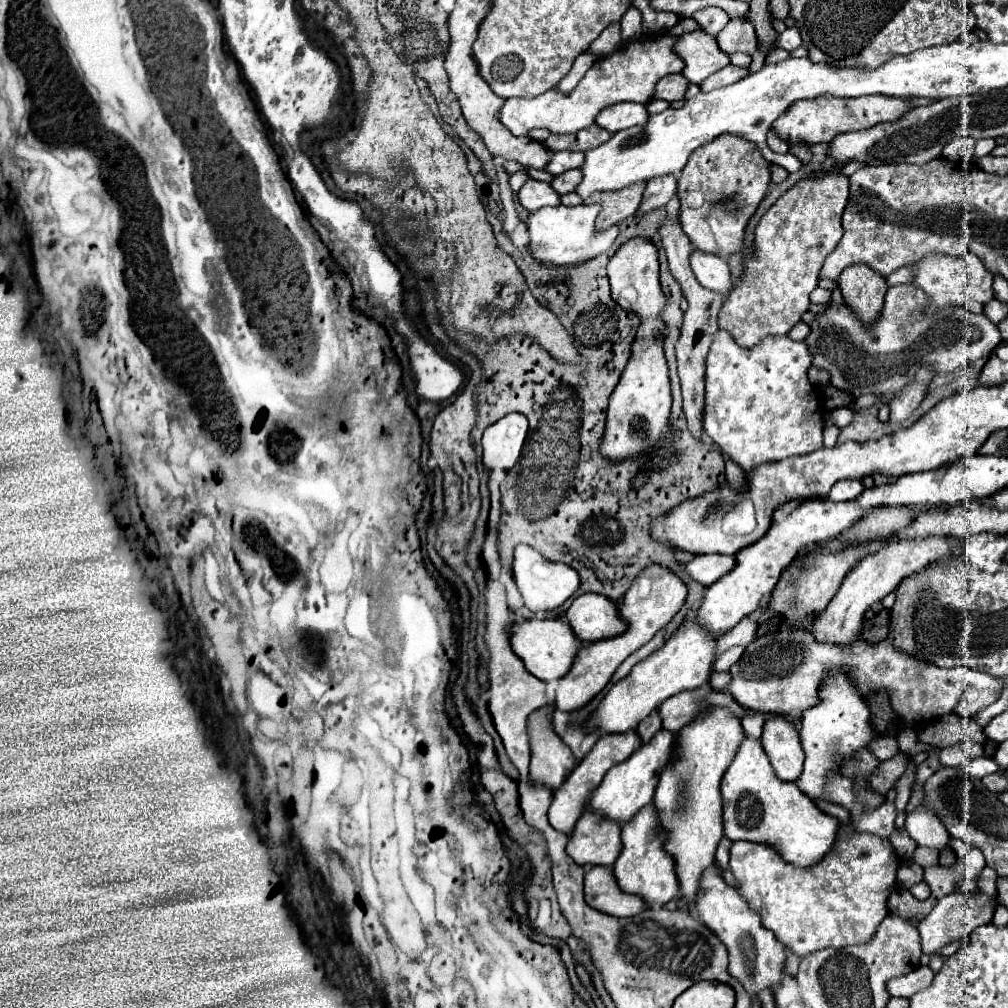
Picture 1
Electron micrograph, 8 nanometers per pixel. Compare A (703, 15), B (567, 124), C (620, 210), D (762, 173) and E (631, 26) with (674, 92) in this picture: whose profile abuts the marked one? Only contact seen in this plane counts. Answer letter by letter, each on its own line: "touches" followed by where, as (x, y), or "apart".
A: apart
B: touches (662, 78)
C: apart
D: apart
E: apart

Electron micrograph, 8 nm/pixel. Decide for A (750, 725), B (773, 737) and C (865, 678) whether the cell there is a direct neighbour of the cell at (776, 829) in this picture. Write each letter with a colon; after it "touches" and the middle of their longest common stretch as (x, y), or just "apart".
A: touches (752, 738)
B: touches (772, 765)
C: apart

